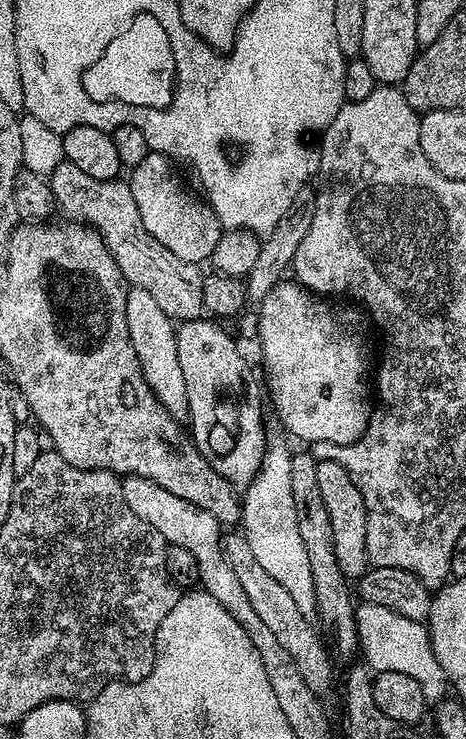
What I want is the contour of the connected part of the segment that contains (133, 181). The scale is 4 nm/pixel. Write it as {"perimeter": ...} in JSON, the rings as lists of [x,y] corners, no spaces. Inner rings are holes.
{"perimeter":[[[148,151],[146,158],[130,169],[126,183],[134,194],[134,203],[138,206],[138,214],[142,214],[142,226],[175,254],[182,262],[199,265],[200,260],[207,261],[211,257],[214,246],[218,246],[218,238],[222,231],[219,218],[214,214],[211,204],[199,195],[195,196],[184,185],[182,177],[176,173],[177,165],[163,152]]]}

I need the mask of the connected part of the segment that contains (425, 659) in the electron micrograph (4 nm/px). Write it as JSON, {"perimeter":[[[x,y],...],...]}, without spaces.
{"perimeter":[[[360,602],[356,604],[356,639],[362,656],[364,652],[363,659],[373,673],[410,674],[410,678],[422,686],[422,694],[429,705],[435,706],[445,699],[447,692],[444,691],[450,688],[448,675],[434,654],[427,627],[419,619],[396,612],[385,604]]]}

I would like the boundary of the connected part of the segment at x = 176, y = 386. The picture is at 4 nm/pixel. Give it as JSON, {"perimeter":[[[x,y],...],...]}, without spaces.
{"perimeter":[[[132,286],[129,287],[126,298],[126,326],[130,330],[130,342],[134,346],[142,374],[158,400],[172,416],[187,417],[186,378],[182,375],[182,366],[178,362],[177,325],[172,317],[166,314],[166,310],[162,310],[162,306],[158,306],[158,302],[154,302],[147,290]]]}

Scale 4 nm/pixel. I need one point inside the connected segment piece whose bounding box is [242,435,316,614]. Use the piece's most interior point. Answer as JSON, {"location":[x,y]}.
{"location":[269,523]}

